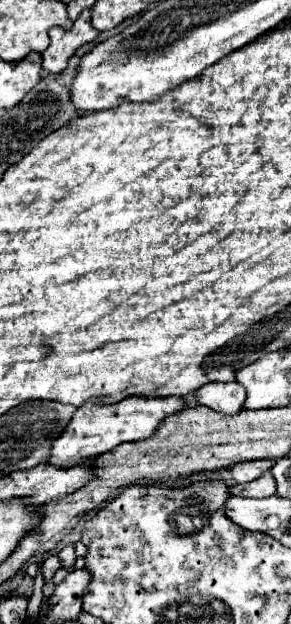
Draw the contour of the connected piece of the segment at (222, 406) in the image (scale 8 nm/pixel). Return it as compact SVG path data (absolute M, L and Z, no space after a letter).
M237 382L229 384L205 384L205 388L197 390L199 404L205 404L223 414L235 414L243 408L245 388Z

